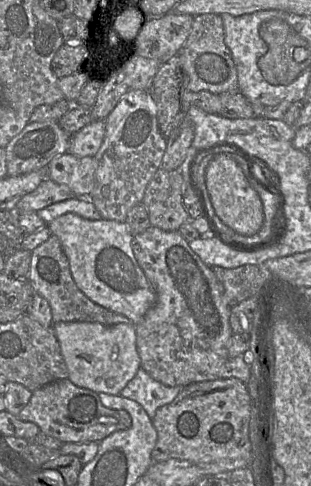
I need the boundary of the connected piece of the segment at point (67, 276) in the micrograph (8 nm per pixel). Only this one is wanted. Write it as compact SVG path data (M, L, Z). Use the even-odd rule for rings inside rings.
M51 235L47 241L31 251L31 264L27 278L33 291L47 300L52 312L52 322L93 322L102 325L132 324L125 316L112 312L86 297L75 284L69 261L59 239Z

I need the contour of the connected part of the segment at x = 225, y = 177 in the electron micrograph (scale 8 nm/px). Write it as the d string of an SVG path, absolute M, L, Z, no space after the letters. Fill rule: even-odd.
M219 153L214 155L205 170L205 184L215 214L220 220L235 232L245 236L256 234L264 223L264 210L262 201L257 192L250 185L242 168L232 158L232 153Z

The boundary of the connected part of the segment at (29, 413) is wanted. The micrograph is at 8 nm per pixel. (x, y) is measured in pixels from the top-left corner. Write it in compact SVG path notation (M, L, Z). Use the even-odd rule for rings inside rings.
M68 378L51 381L32 391L29 402L15 416L37 424L41 432L61 442L101 442L112 433L129 429L132 425L127 411L105 407L98 393L76 386Z

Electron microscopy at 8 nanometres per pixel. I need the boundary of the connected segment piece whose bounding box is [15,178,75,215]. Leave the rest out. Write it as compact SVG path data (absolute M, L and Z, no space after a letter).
M45 178L31 193L22 197L17 203L17 215L37 212L47 206L75 197L70 188Z

